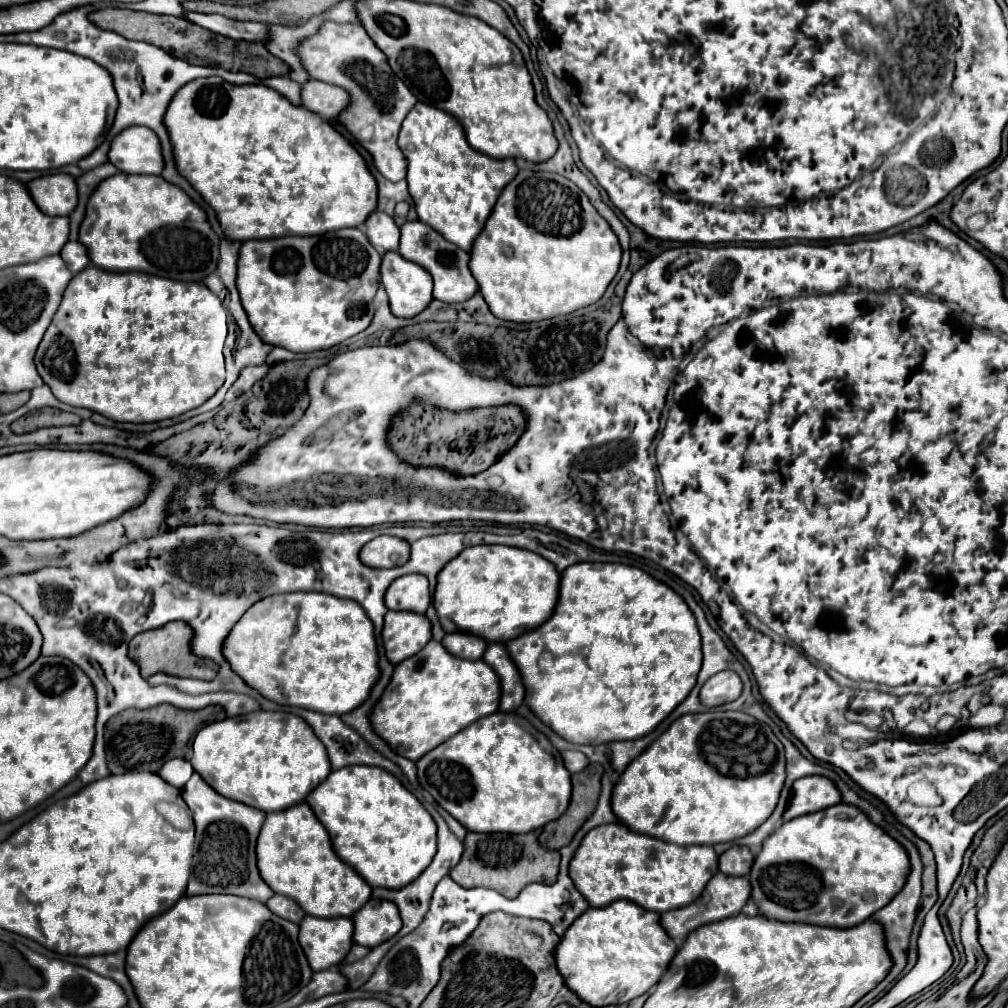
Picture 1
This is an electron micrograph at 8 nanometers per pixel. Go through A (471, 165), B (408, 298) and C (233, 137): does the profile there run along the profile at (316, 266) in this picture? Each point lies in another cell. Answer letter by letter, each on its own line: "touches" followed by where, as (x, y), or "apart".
A: apart
B: touches (379, 270)
C: touches (301, 235)

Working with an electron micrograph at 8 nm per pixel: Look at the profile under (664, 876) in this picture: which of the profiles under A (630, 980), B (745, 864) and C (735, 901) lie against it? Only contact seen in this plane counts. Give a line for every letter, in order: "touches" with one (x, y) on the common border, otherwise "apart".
A: touches (627, 899)
B: touches (718, 863)
C: touches (695, 899)

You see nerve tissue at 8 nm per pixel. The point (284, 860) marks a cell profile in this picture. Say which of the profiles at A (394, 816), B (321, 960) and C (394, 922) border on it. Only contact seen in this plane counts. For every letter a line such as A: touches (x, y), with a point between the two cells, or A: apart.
A: touches (333, 847)
B: touches (328, 917)
C: touches (361, 907)

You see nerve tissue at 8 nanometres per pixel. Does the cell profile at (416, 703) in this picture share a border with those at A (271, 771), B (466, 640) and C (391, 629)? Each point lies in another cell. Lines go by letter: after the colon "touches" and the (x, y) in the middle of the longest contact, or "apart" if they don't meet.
A: apart
B: touches (456, 654)
C: touches (415, 653)

